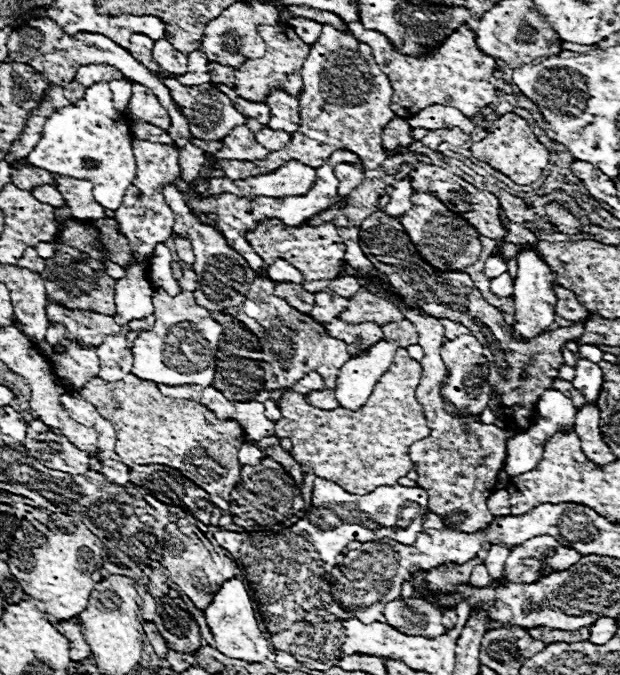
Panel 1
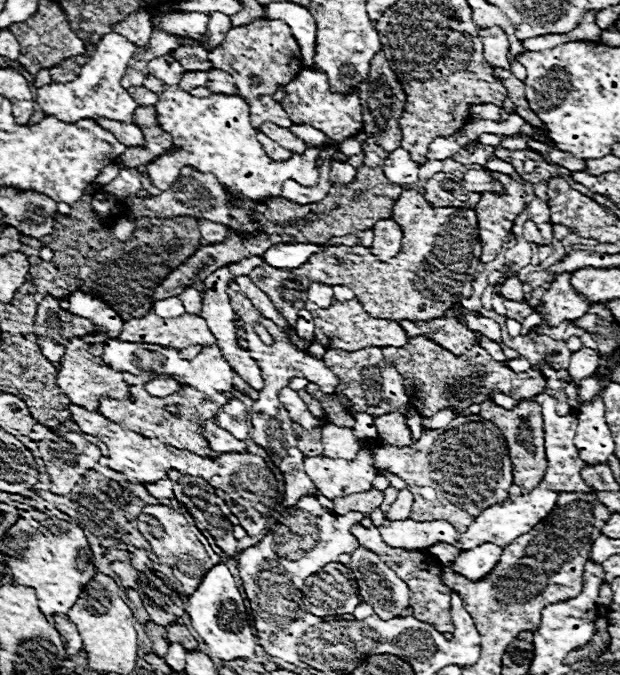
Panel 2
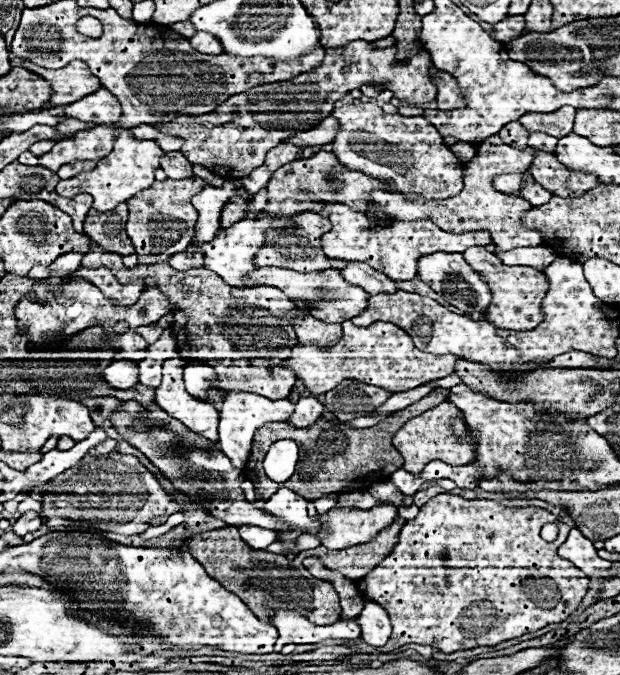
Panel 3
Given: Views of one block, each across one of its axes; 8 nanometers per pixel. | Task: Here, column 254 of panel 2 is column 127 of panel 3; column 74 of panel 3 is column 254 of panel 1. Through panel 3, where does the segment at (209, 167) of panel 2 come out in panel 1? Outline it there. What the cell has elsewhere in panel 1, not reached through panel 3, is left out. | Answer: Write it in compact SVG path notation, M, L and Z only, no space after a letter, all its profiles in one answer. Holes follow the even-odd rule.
M290 160L278 170L270 174L258 174L246 180L230 180L230 178L210 178L206 180L204 198L216 194L236 194L236 196L304 196L316 182L316 170L302 162Z

